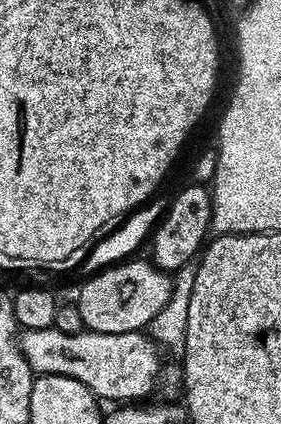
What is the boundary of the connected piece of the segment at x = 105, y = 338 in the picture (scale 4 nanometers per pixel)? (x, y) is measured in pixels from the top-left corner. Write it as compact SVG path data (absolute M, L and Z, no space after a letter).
M27 329L20 334L21 350L34 374L67 375L79 379L102 402L137 403L153 388L158 388L162 376L161 353L148 332L95 333L82 331L68 333L58 329Z

